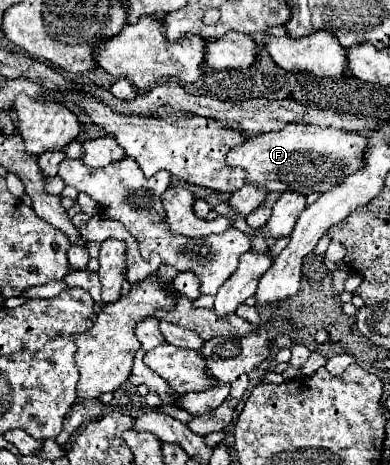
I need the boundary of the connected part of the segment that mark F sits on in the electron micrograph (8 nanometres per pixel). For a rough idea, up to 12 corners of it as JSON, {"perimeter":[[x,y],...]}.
{"perimeter":[[290,124],[230,150],[270,192],[328,192],[366,136]]}

